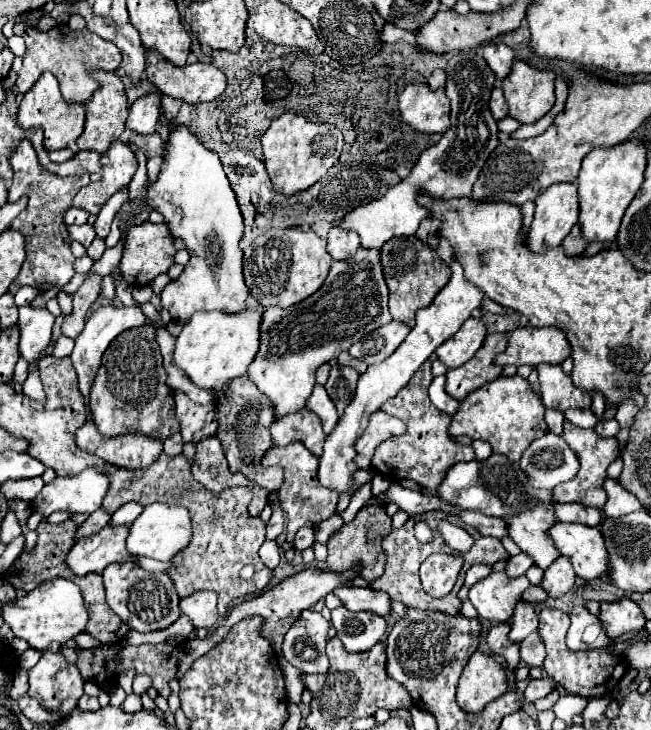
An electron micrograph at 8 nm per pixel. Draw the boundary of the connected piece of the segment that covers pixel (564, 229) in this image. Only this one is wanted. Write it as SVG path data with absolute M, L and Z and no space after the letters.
M553 184L543 192L539 200L535 200L535 218L529 230L529 250L543 252L545 248L559 246L561 240L569 234L569 230L579 220L579 202L577 202L577 186L575 184Z

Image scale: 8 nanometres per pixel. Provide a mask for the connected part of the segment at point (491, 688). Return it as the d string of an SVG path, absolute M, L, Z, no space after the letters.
M475 652L457 686L457 702L465 712L477 714L489 702L497 700L507 692L507 672L505 668L489 654Z

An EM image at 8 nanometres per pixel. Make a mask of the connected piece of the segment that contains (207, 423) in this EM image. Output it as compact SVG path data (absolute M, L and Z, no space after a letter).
M175 392L175 416L181 422L181 434L185 442L199 442L207 436L213 436L217 430L215 406L195 404L185 392Z

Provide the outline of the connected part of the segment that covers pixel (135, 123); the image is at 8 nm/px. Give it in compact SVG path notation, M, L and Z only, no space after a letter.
M147 94L147 96L137 98L129 108L127 128L139 134L153 134L155 124L159 120L159 108L161 108L159 94Z

